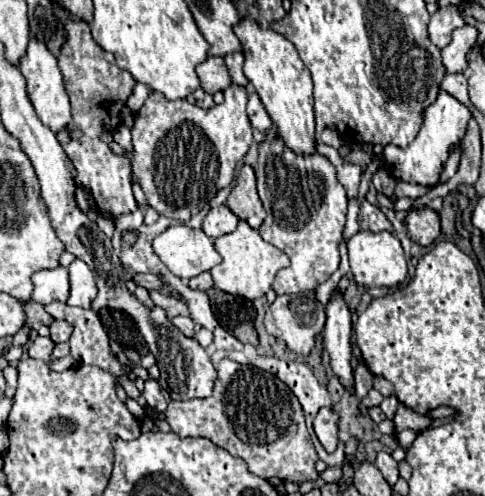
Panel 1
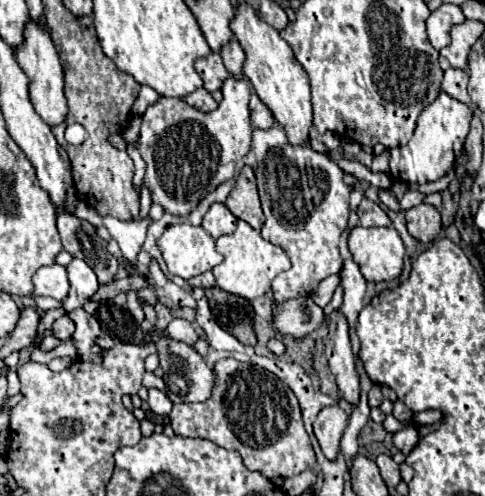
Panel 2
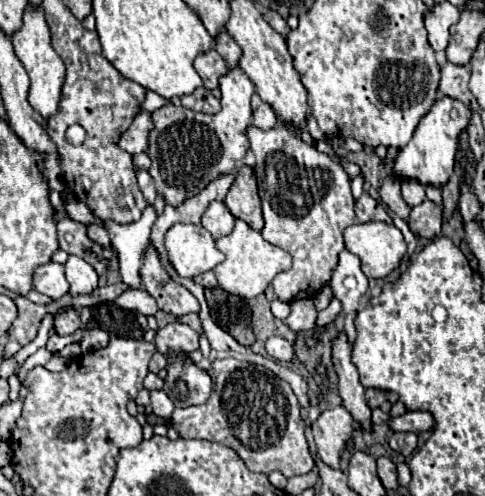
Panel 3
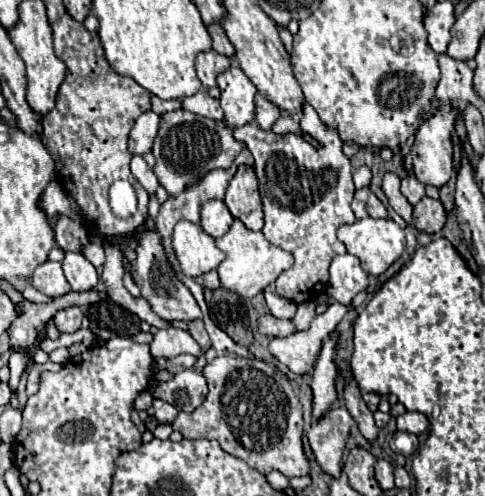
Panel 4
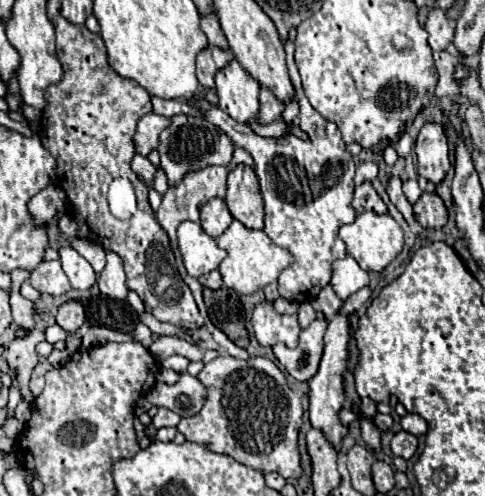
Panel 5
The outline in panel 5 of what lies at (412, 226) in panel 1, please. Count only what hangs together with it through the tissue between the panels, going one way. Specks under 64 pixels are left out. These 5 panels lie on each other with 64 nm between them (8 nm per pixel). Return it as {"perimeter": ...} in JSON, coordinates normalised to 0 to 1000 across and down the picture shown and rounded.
{"perimeter":[[[874,387],[866,403],[854,411],[854,435],[870,460],[911,460],[924,444],[920,415],[903,391]]]}

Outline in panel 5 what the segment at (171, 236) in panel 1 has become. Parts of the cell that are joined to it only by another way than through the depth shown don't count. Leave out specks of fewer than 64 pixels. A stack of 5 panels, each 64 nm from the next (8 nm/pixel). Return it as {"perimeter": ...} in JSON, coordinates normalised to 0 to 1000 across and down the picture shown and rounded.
{"perimeter":[[[375,448],[367,456],[367,504],[384,548],[400,560],[445,544],[466,520],[466,508],[449,500],[445,484],[429,476],[408,448]]]}

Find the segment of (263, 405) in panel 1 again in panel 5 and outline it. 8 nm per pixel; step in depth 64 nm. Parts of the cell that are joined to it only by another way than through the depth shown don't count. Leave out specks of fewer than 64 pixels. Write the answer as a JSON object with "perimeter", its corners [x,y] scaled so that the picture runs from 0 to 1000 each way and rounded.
{"perimeter":[[[449,718],[416,742],[408,762],[429,782],[425,810],[408,835],[375,843],[363,859],[388,891],[429,895],[429,903],[470,915],[540,956],[573,952],[586,964],[619,964],[627,956],[614,911],[623,815],[565,730],[532,718],[511,726]]]}

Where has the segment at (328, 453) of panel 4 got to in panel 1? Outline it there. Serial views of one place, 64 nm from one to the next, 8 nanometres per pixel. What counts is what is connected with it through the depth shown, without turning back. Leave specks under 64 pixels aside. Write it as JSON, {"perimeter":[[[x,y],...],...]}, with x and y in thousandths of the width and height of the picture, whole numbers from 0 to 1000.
{"perimeter":[[[660,823],[656,839],[647,843],[647,871],[676,911],[693,907],[693,899],[697,899],[697,839],[685,823]]]}

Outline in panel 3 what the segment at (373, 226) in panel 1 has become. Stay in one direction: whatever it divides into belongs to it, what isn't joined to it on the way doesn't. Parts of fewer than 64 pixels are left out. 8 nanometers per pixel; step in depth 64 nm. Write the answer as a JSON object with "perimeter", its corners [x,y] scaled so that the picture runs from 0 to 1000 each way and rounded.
{"perimeter":[[[755,387],[734,403],[734,440],[746,452],[755,452],[755,448],[796,448],[796,452],[804,452],[808,448],[808,440],[796,431],[796,423]]]}

